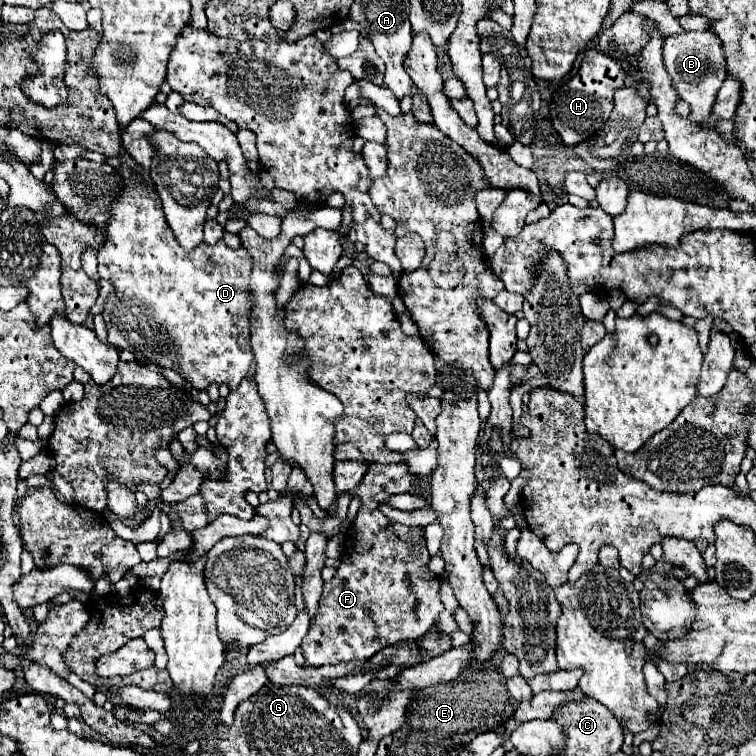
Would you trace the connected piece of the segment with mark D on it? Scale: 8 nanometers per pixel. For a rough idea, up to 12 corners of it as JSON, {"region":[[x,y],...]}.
{"region":[[128,164],[98,274],[108,342],[198,390],[246,378],[252,270],[184,252]]}

